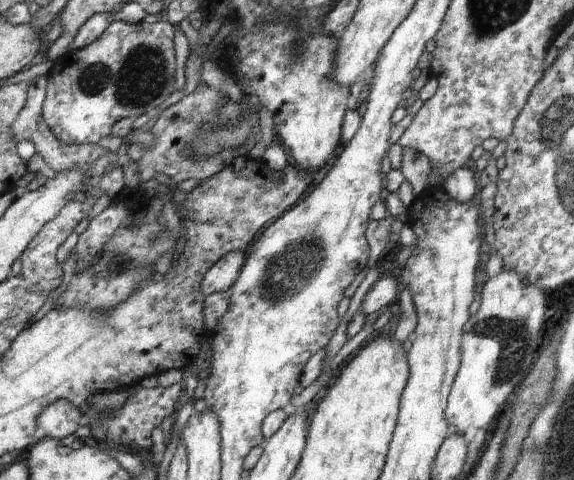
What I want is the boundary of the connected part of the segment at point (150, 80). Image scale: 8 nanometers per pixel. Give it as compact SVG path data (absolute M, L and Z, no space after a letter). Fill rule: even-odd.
M114 21L94 43L89 43L79 50L70 50L59 57L46 75L47 92L42 107L45 124L63 144L96 145L102 138L111 135L112 125L116 121L124 117L140 118L144 113L154 114L155 109L176 90L174 32L174 26L168 21Z

